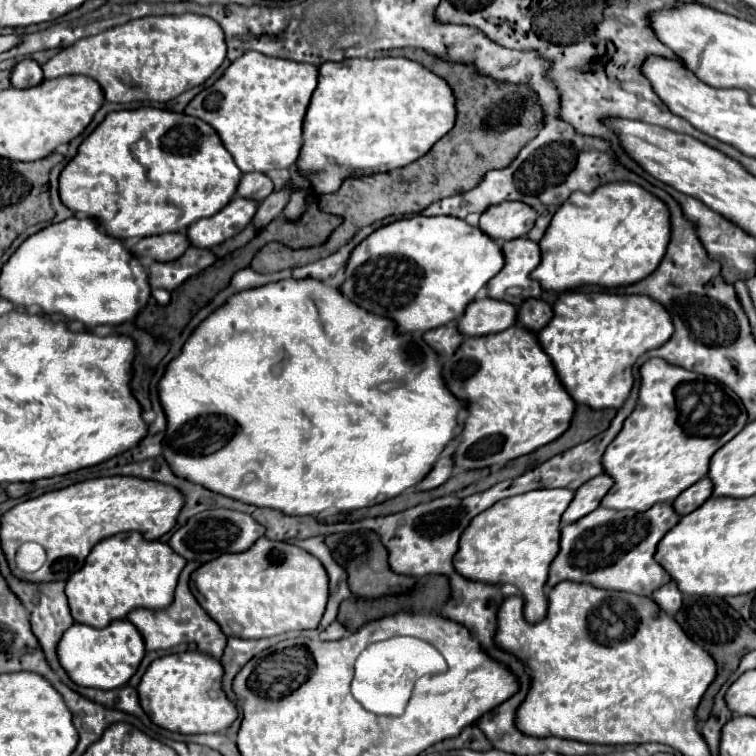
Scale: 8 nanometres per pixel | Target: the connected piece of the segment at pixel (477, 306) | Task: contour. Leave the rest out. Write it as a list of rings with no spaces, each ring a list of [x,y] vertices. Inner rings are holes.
[[[481,298],[467,306],[459,322],[459,330],[465,336],[487,336],[497,334],[515,324],[517,306],[495,298]]]

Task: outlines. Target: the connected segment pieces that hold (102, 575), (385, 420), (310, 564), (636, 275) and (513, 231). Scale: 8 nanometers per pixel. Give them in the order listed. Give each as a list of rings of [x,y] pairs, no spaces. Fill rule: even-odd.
[[[125,532],[101,540],[87,556],[83,568],[65,584],[71,614],[75,622],[105,628],[113,620],[125,618],[135,608],[167,608],[173,602],[177,578],[185,568],[183,556],[175,554],[169,544],[149,542],[139,532]]]
[[[321,280],[269,282],[265,286],[243,290],[231,296],[221,308],[217,308],[207,320],[201,322],[201,326],[185,342],[181,354],[167,366],[167,372],[159,382],[159,400],[167,416],[163,456],[177,476],[211,488],[217,494],[255,506],[275,508],[291,516],[317,514],[327,508],[367,508],[395,498],[407,488],[419,484],[435,466],[445,446],[455,438],[455,430],[459,428],[459,412],[465,410],[463,404],[459,404],[459,400],[455,400],[455,396],[447,392],[441,374],[441,360],[433,348],[429,348],[427,352],[427,342],[423,340],[421,332],[397,332],[393,320],[363,312],[363,308],[351,304],[339,292],[339,288],[331,288]],[[249,472],[253,472],[257,480],[245,484],[243,476]]]
[[[259,538],[247,552],[219,556],[191,574],[191,592],[203,610],[221,626],[223,634],[239,638],[267,638],[289,630],[315,630],[327,606],[327,572],[323,564],[289,542],[273,542]]]
[[[611,182],[601,184],[591,194],[573,192],[567,204],[561,204],[555,212],[541,244],[541,264],[531,272],[545,290],[571,290],[583,284],[599,284],[605,288],[633,284],[649,276],[665,256],[671,238],[671,220],[667,204],[655,194],[647,192],[635,182]]]
[[[503,202],[487,208],[481,214],[479,228],[501,242],[527,236],[535,224],[535,218],[537,212],[531,206],[519,202]]]

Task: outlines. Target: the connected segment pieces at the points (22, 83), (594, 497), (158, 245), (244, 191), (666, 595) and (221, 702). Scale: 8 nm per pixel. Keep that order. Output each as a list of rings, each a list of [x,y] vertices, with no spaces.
[[[21,60],[11,70],[11,86],[31,88],[43,80],[43,70],[35,60]]]
[[[601,474],[595,476],[593,480],[589,480],[587,484],[583,484],[577,492],[575,492],[575,500],[569,504],[569,508],[565,510],[561,522],[563,524],[571,524],[583,516],[587,516],[589,512],[593,512],[603,496],[609,492],[609,488],[613,486],[613,478],[609,474]]]
[[[167,232],[163,236],[141,238],[139,244],[133,246],[133,250],[141,258],[153,258],[153,260],[159,260],[159,262],[169,262],[169,260],[177,260],[189,246],[191,246],[191,242],[187,240],[185,234]]]
[[[249,172],[241,176],[241,184],[237,188],[237,194],[243,198],[251,198],[255,202],[265,200],[273,192],[273,182],[259,172]]]
[[[673,580],[669,584],[665,584],[663,588],[653,592],[653,600],[671,616],[681,608],[681,598],[683,596],[681,596],[681,592]]]
[[[205,652],[167,654],[151,662],[139,682],[139,700],[151,720],[179,734],[223,732],[237,720],[237,706],[223,692],[223,666]]]

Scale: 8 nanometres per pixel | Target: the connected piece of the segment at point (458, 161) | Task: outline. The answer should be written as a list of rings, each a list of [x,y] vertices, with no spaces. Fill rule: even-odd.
[[[399,48],[387,50],[383,56],[405,56],[409,60],[417,60],[427,66],[431,72],[443,76],[457,98],[457,122],[451,132],[447,132],[425,156],[415,160],[411,166],[403,166],[385,174],[375,176],[359,176],[347,178],[339,192],[319,196],[319,206],[325,212],[339,214],[343,218],[343,226],[321,246],[317,248],[301,248],[293,250],[279,242],[265,244],[251,262],[251,268],[257,272],[277,272],[287,266],[301,266],[315,262],[319,258],[329,256],[335,248],[347,244],[363,226],[369,226],[377,220],[397,214],[419,214],[423,208],[433,204],[435,200],[467,192],[475,188],[489,170],[509,166],[519,150],[537,136],[543,128],[543,110],[539,106],[539,98],[527,84],[507,84],[491,80],[483,76],[475,66],[463,62],[447,62],[439,56],[431,56],[425,50],[417,48]]]

